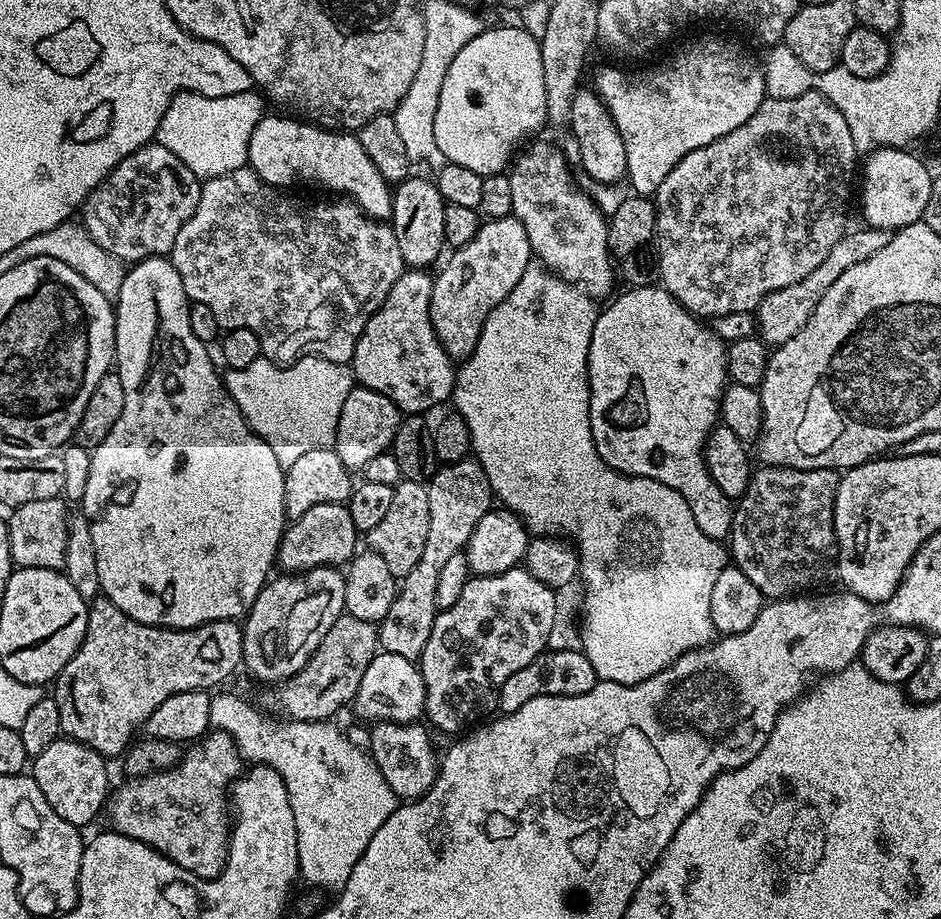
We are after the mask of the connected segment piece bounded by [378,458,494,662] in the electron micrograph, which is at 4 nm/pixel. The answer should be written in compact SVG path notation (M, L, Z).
M475 458L437 467L426 487L430 498L430 531L426 534L426 547L422 550L422 558L418 558L418 566L414 566L414 570L399 581L394 602L386 618L378 624L379 647L413 662L419 661L422 650L426 650L430 630L434 630L438 611L438 574L442 574L446 562L450 562L454 554L464 551L470 534L482 516L494 508L494 493L486 478L486 470L482 470L479 460Z

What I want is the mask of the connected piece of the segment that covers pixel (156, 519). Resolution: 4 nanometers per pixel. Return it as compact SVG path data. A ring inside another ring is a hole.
M149 256L146 260L135 261L127 269L121 292L114 300L114 311L116 313L116 358L114 370L120 376L122 390L126 394L126 402L122 405L122 415L118 418L118 422L114 422L114 426L110 429L110 434L106 434L106 438L102 438L102 442L97 448L91 449L90 479L86 481L86 494L82 501L82 507L84 507L82 508L82 515L88 519L90 538L94 538L94 558L98 558L98 582L100 583L101 593L110 602L114 602L114 606L118 606L118 610L122 610L122 614L134 618L139 624L149 624L159 628L197 628L203 624L218 622L219 620L239 621L241 618L247 617L249 610L252 609L253 602L256 601L258 594L270 579L268 571L271 570L272 564L274 568L277 563L276 551L280 548L280 540L284 536L286 527L286 517L284 515L284 473L286 470L282 466L278 466L278 458L274 455L274 450L270 450L270 446L266 441L252 431L251 426L246 422L246 418L242 418L242 410L238 410L234 398L230 398L230 394L226 390L223 375L219 371L216 373L217 361L214 356L214 361L212 361L212 356L208 353L210 351L209 345L202 343L194 334L194 330L190 330L190 301L188 295L184 292L182 278L178 278L178 270L173 266L171 259L162 256Z

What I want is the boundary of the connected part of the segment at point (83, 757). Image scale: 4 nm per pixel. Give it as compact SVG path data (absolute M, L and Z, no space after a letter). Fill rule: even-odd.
M61 738L50 742L42 754L35 756L30 764L30 775L38 782L38 790L46 794L46 802L54 806L55 812L66 818L66 822L83 829L84 824L90 823L99 812L101 815L109 803L108 764L109 761L90 746Z

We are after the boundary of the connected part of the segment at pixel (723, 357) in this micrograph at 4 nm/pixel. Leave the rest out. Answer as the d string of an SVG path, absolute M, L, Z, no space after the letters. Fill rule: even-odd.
M632 286L620 297L617 295L611 301L612 305L608 309L601 311L596 318L594 334L590 338L590 350L588 351L588 385L590 386L590 402L588 403L588 413L590 414L590 430L594 438L594 446L606 466L618 470L627 476L641 476L642 478L654 478L654 482L662 482L682 494L690 506L690 514L694 514L694 522L698 522L698 530L702 534L709 536L711 540L721 542L729 539L732 530L732 513L734 511L733 501L728 499L726 494L710 478L708 463L704 460L704 446L708 443L708 435L712 429L717 427L720 420L720 401L724 398L724 389L729 383L728 378L728 353L725 341L716 335L707 323L701 322L691 312L686 311L677 302L676 298L668 293L662 286Z

